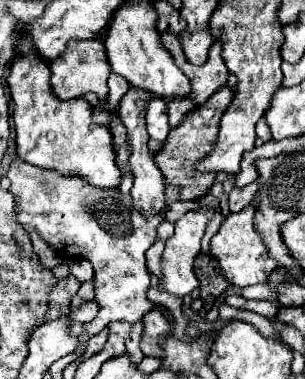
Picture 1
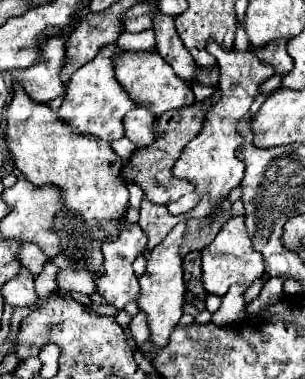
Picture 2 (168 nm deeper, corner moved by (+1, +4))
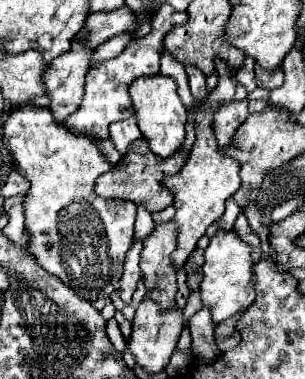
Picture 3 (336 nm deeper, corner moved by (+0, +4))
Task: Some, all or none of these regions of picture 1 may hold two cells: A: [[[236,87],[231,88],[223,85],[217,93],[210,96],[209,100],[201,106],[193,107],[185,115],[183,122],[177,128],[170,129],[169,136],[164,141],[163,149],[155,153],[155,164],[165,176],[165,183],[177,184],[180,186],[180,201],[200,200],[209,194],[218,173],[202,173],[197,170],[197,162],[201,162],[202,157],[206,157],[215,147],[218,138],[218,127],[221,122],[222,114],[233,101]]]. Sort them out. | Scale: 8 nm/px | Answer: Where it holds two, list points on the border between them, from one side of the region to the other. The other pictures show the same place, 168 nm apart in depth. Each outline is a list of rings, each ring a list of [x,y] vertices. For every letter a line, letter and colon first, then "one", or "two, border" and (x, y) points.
A: one

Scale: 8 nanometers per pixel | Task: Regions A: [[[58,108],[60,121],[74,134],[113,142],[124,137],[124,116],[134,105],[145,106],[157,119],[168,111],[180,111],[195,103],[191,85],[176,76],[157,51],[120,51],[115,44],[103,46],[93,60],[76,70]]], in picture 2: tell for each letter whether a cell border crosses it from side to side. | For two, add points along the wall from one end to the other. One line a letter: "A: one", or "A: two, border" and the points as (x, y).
A: two, border (120, 51), (113, 58), (115, 78), (135, 104)

